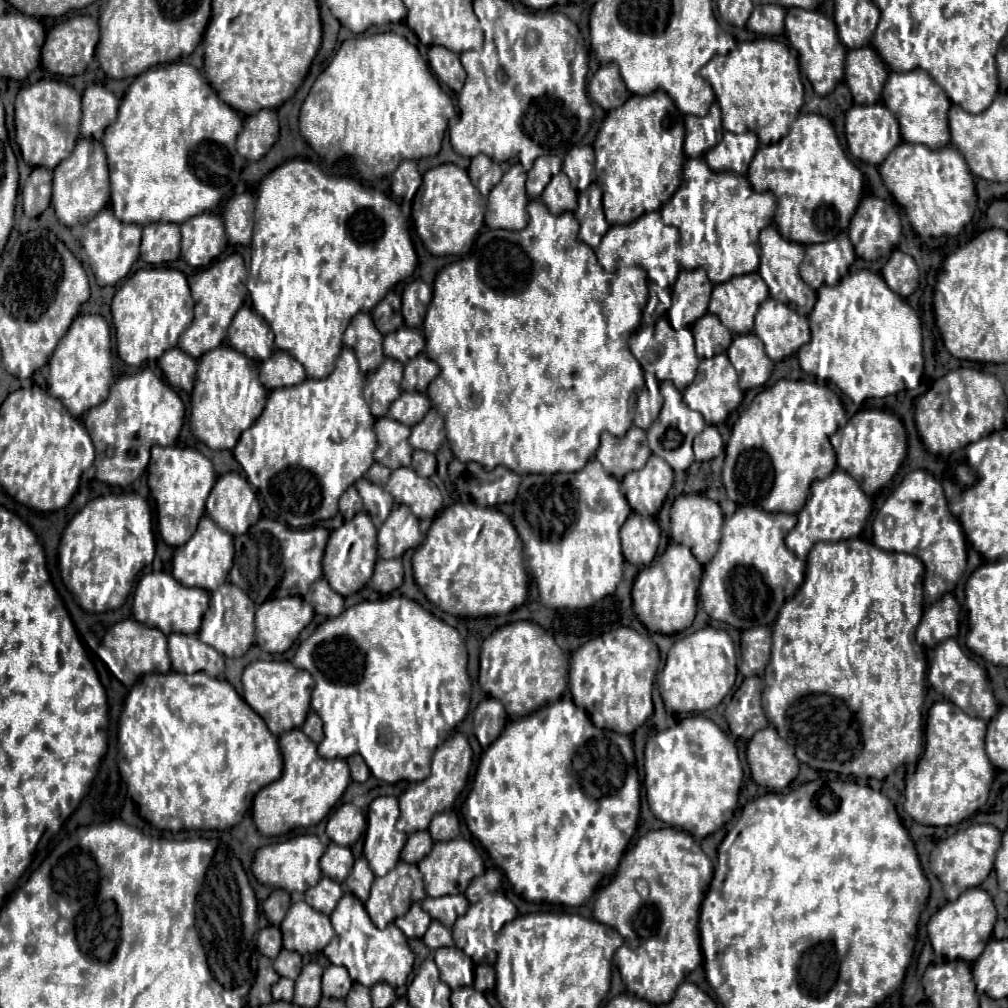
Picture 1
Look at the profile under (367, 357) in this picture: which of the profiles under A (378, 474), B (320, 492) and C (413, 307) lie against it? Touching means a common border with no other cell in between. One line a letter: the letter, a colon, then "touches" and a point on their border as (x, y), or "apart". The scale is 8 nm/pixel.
A: apart
B: touches (356, 358)
C: apart

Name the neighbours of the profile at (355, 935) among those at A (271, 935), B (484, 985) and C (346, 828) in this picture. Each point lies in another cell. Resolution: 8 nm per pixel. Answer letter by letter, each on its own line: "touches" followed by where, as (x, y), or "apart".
A: apart
B: apart
C: apart

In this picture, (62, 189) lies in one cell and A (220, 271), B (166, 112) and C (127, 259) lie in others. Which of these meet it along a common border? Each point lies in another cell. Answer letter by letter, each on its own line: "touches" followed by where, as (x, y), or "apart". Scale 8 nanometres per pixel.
A: apart
B: touches (108, 171)
C: touches (95, 215)

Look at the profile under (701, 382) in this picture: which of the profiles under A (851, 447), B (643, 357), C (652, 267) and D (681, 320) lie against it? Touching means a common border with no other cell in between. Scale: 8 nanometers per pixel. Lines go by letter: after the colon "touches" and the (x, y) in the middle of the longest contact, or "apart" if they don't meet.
A: apart
B: touches (694, 377)
C: apart
D: apart

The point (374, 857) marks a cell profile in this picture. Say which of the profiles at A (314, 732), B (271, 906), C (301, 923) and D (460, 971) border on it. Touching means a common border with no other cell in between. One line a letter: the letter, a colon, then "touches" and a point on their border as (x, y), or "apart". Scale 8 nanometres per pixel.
A: apart
B: apart
C: apart
D: apart

